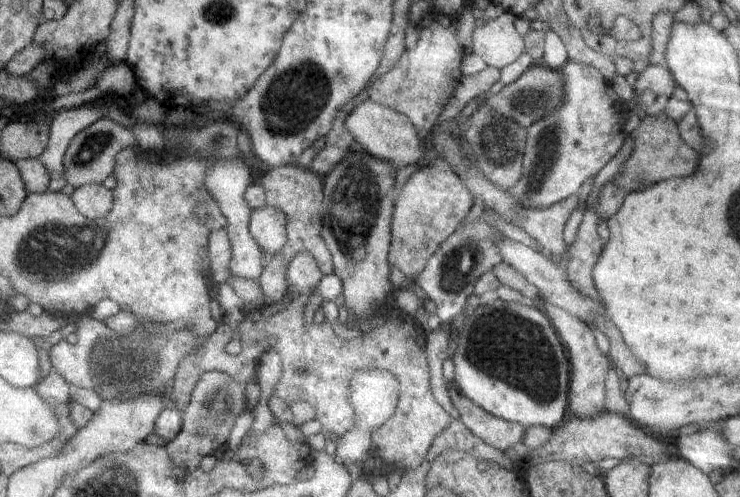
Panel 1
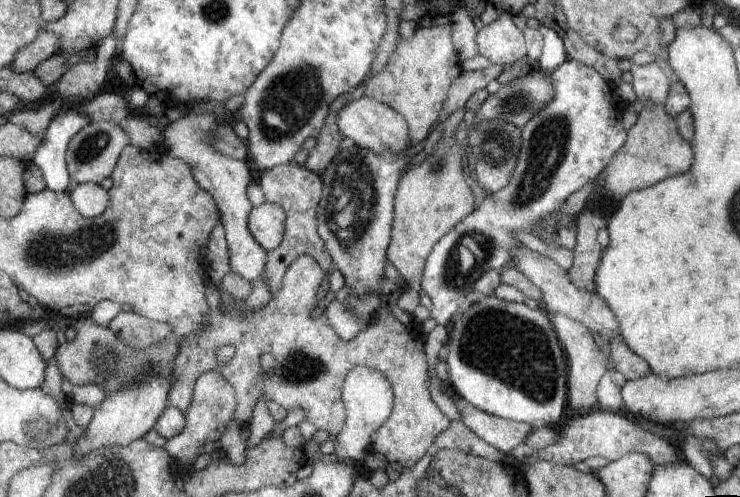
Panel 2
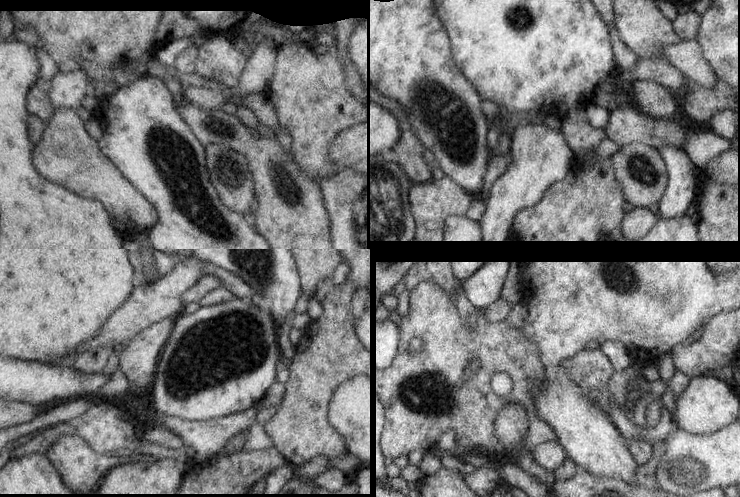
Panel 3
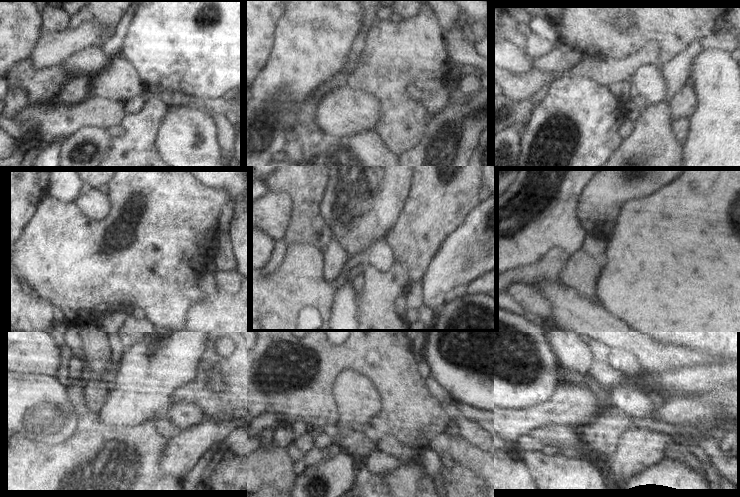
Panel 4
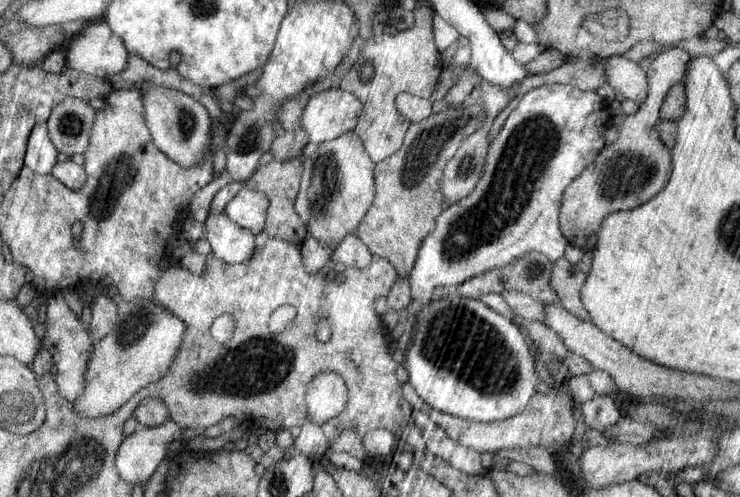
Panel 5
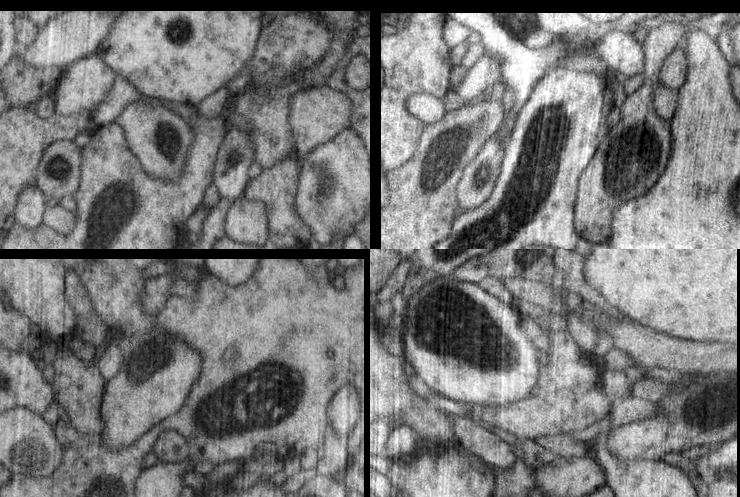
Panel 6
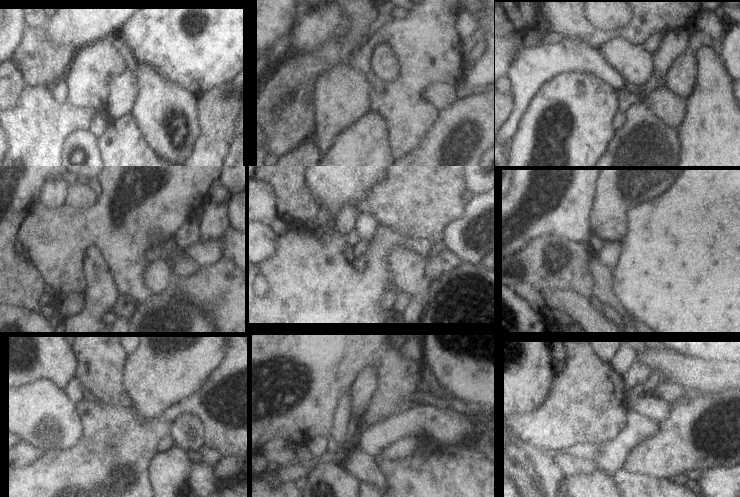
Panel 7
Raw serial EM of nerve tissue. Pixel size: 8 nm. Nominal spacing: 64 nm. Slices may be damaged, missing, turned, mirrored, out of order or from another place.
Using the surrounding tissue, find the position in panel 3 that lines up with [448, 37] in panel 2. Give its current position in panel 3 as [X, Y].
[278, 61]

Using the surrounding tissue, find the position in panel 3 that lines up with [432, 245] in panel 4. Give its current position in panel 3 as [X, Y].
[298, 254]

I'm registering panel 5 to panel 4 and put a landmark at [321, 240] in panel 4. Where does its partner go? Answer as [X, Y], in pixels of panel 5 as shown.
[297, 241]

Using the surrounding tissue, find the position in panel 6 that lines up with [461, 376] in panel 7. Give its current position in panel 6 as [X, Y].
[440, 372]

